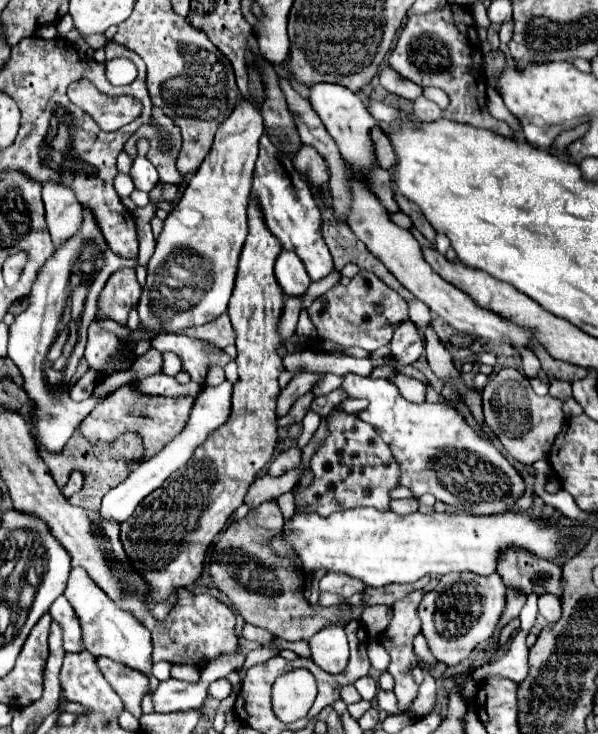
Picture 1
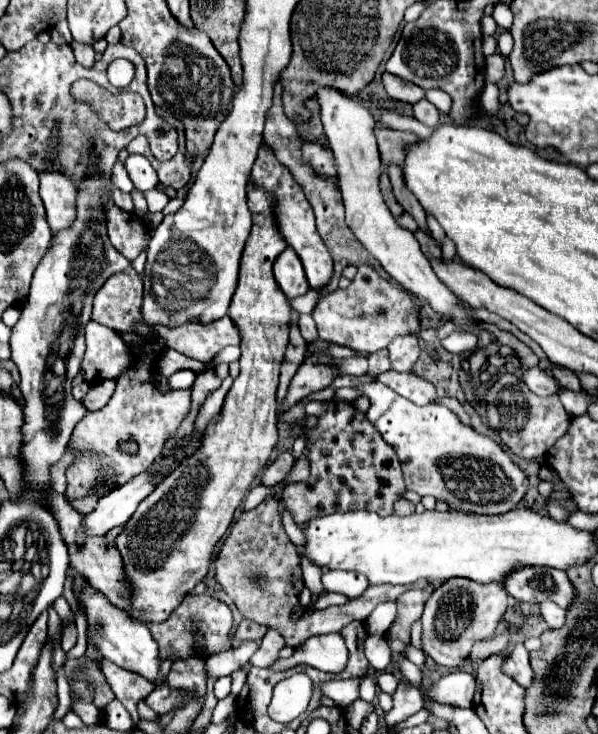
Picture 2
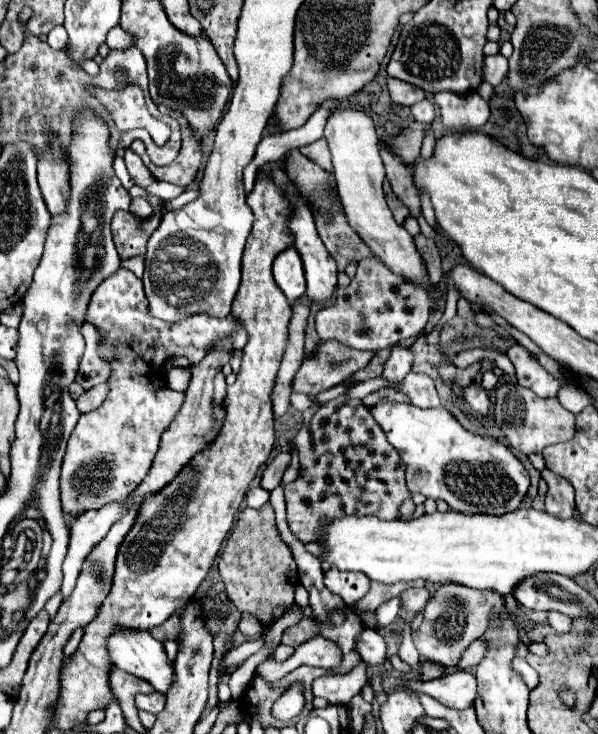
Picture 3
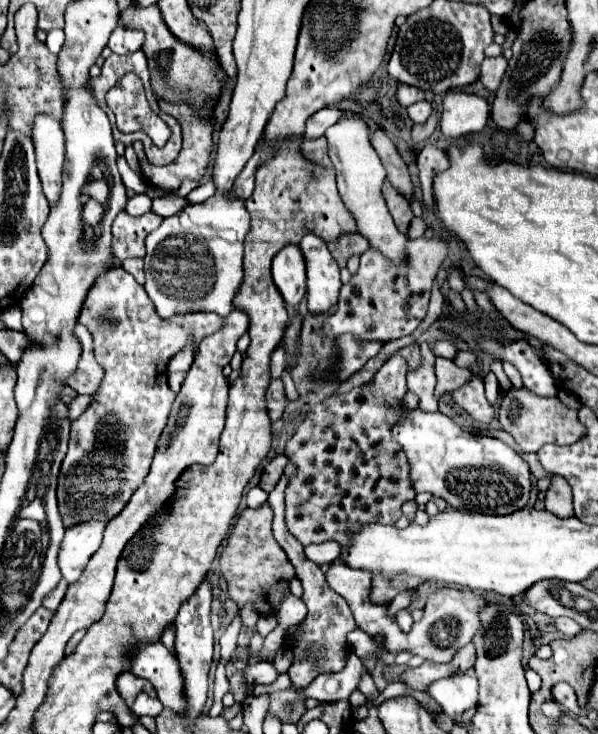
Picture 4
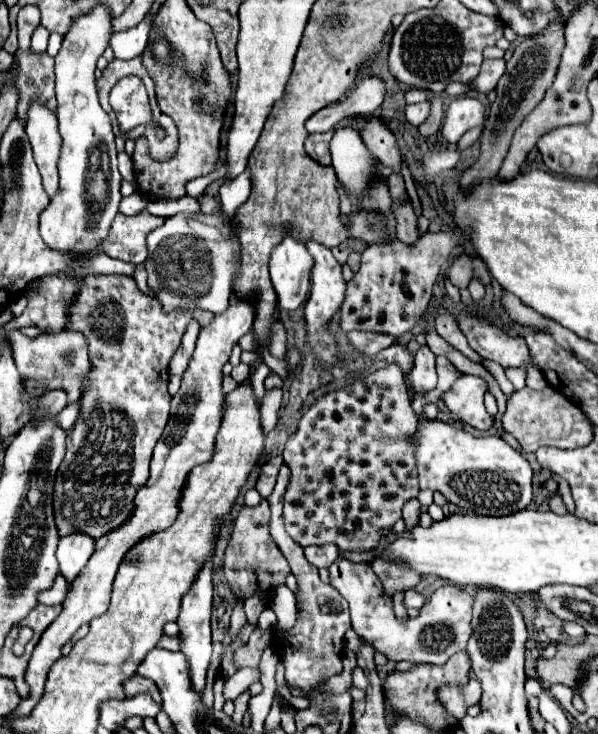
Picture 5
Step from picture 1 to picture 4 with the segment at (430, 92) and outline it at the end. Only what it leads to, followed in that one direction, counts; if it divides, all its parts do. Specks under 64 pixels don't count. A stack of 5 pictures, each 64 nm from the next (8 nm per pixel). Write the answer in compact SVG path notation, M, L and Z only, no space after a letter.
M446 94L444 96L444 110L442 110L442 118L440 118L440 130L446 138L462 138L470 132L480 132L486 122L488 122L488 102L484 98L478 98L474 94Z

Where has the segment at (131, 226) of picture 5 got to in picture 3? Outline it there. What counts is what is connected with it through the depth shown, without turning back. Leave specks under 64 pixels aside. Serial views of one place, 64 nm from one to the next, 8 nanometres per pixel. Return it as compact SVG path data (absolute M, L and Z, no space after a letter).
M114 214L112 218L112 236L120 258L132 258L146 254L148 236L158 228L160 216L152 214L150 218L136 218L134 214Z

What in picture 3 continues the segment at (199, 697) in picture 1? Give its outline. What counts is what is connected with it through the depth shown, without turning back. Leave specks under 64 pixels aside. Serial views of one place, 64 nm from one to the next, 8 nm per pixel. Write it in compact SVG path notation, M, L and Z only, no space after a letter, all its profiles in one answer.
M154 692L154 694L138 694L136 696L136 708L138 710L158 714L158 712L164 710L164 704L166 704L166 700L158 692Z

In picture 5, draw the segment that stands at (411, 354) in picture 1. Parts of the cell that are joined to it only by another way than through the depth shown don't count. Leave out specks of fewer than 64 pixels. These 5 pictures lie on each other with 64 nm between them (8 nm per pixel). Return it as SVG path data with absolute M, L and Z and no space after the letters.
M388 364L384 366L384 370L376 370L374 374L366 376L364 380L356 380L354 384L350 384L344 390L334 390L328 392L322 400L318 400L302 418L298 424L298 430L288 438L286 448L284 448L284 462L290 466L292 476L284 494L284 524L286 524L286 532L304 548L306 546L322 546L322 544L336 544L340 550L358 550L358 552L366 552L368 548L372 548L372 544L376 544L376 536L380 536L380 532L388 532L400 518L402 518L402 506L404 502L412 500L418 496L420 486L418 486L418 472L416 472L416 460L414 460L414 452L412 452L412 444L408 444L408 436L412 436L412 432L416 432L416 424L418 424L418 416L414 414L410 400L408 400L408 392L404 386L404 372L400 370L398 364Z

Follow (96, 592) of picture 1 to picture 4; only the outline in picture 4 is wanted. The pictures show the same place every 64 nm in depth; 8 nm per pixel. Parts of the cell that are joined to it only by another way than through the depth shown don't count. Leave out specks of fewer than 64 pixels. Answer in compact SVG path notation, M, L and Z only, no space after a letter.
M162 642L144 644L132 656L132 674L146 678L154 684L164 708L172 708L178 716L184 716L184 682L180 662Z

